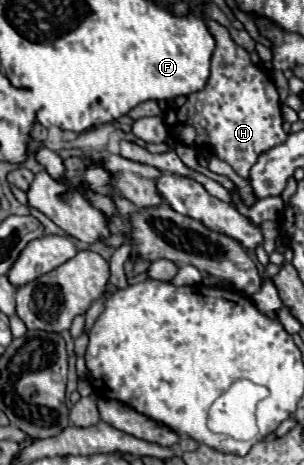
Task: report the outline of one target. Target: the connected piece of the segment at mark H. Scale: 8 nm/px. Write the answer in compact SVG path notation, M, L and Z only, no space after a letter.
M206 20L206 24L216 38L210 80L204 90L172 100L168 104L166 124L176 140L188 146L210 146L220 160L226 160L244 178L260 150L270 150L286 138L278 92L270 76L250 62L248 52L232 42L224 26L214 20Z

